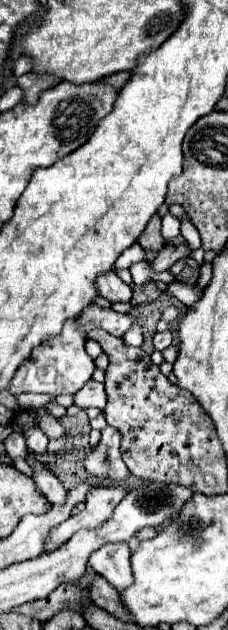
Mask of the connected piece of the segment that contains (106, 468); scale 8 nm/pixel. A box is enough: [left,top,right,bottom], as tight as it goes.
[83,426,131,482]

